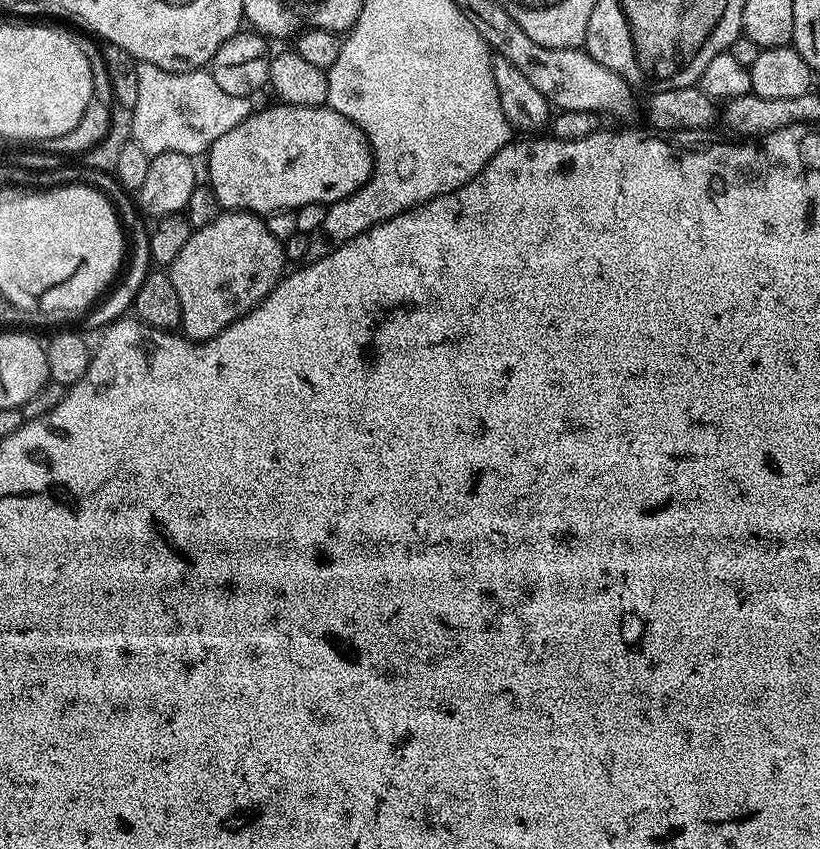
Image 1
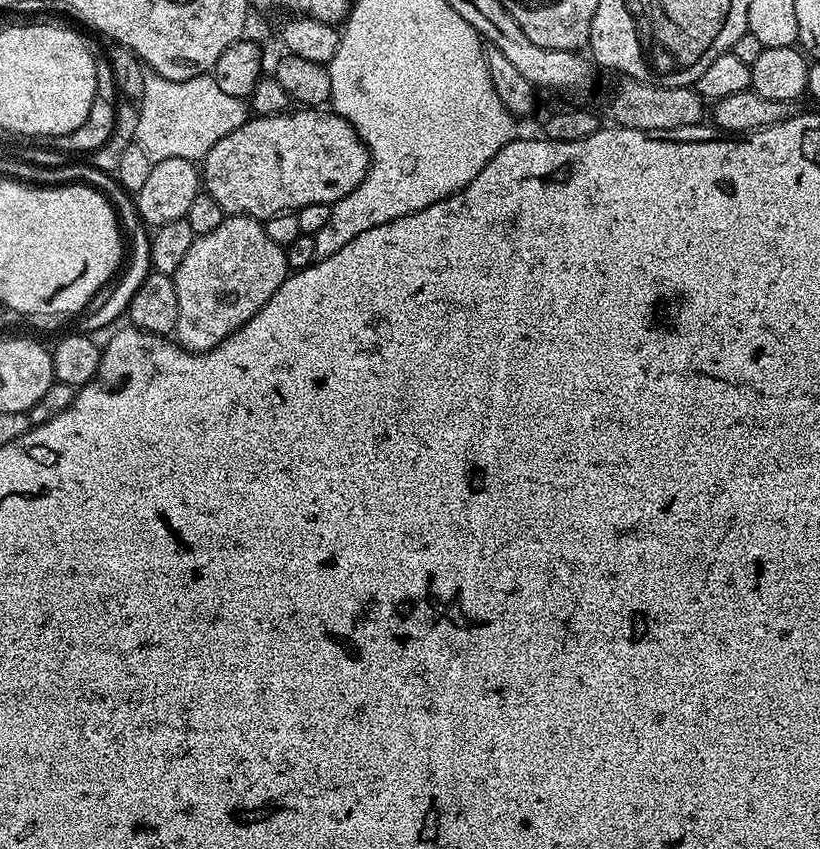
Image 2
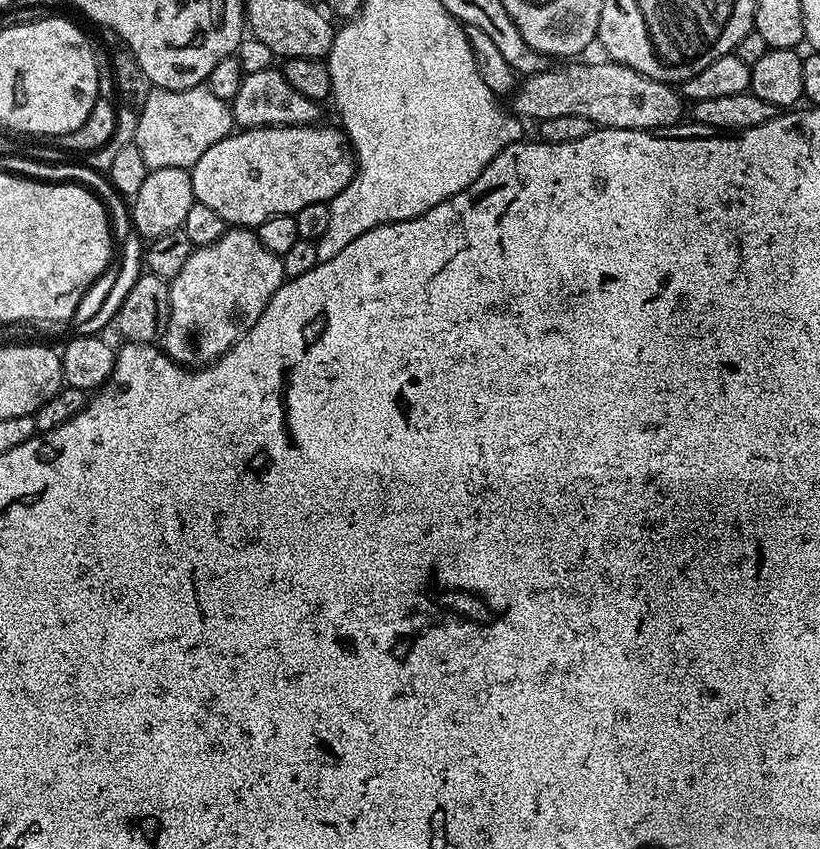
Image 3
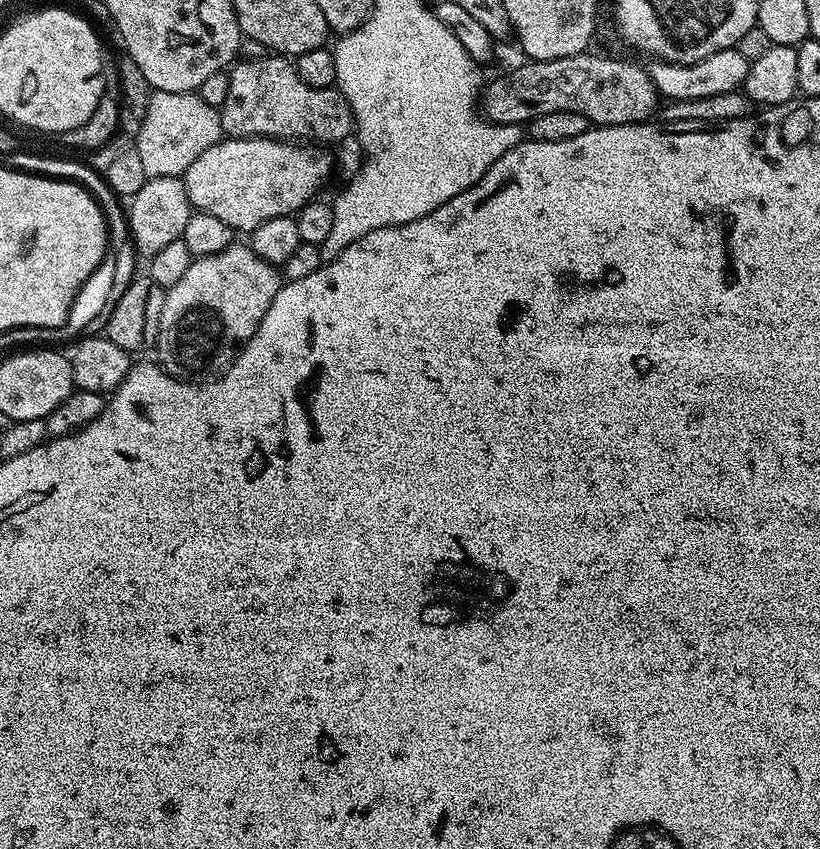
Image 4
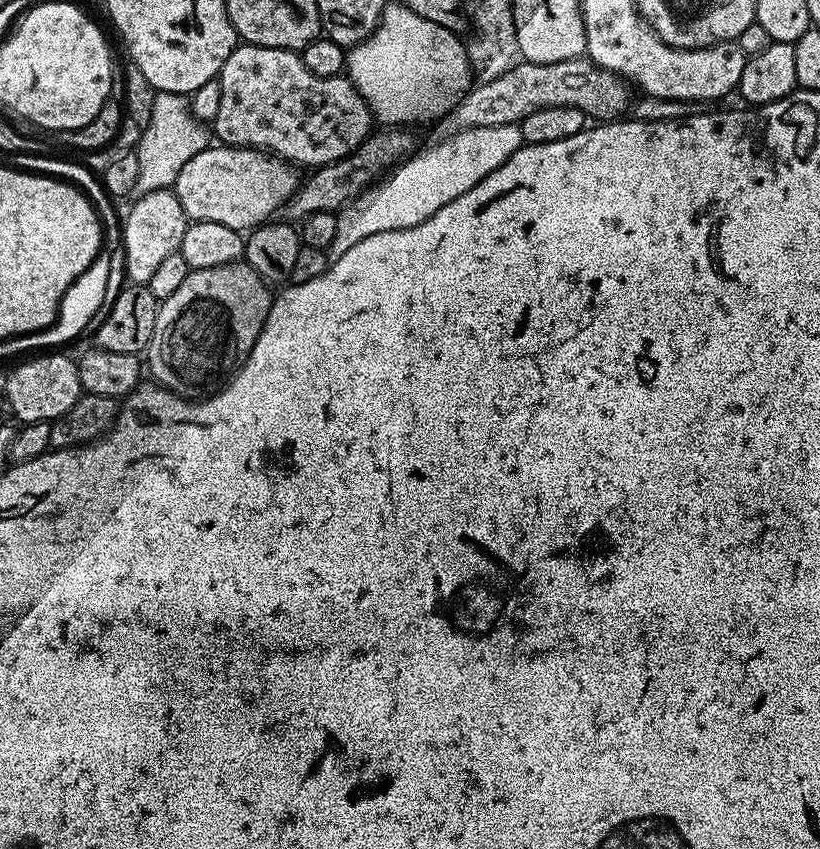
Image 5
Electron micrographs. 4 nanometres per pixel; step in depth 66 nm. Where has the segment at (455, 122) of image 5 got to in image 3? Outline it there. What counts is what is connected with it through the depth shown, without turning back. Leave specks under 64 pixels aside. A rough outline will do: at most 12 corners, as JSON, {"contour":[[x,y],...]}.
{"contour":[[625,64],[523,77],[511,111],[643,132],[681,123],[673,85]]}

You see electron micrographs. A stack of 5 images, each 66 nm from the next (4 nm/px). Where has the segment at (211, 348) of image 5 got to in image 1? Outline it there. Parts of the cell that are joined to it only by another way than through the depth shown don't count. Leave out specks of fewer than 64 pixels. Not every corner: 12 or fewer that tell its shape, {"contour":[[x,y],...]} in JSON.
{"contour":[[224,210],[170,266],[180,328],[212,340],[286,272],[259,215]]}

